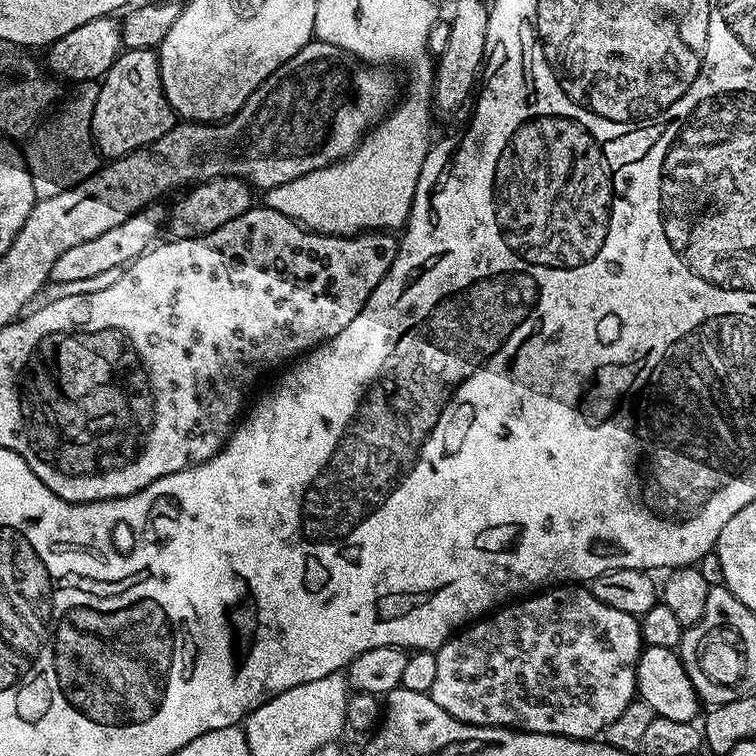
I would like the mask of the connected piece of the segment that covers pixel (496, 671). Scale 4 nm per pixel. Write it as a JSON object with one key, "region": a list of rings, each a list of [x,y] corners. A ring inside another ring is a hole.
{"region":[[[552,586],[539,594],[517,599],[493,611],[487,618],[477,619],[471,626],[465,627],[455,633],[452,639],[447,640],[434,656],[436,669],[432,672],[430,695],[434,698],[434,702],[438,702],[438,706],[442,706],[442,710],[446,710],[446,714],[458,718],[463,724],[494,724],[497,728],[514,728],[522,732],[591,740],[599,737],[604,728],[610,726],[610,722],[614,722],[614,718],[618,718],[618,714],[622,714],[622,710],[626,710],[626,706],[630,706],[630,702],[637,695],[636,663],[641,651],[640,622],[637,617],[626,614],[622,610],[614,610],[606,606],[606,602],[598,602],[598,598],[594,598],[594,594],[587,587]]]}

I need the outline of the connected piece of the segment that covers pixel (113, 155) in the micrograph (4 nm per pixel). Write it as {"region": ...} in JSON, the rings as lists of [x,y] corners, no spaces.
{"region":[[[124,50],[112,63],[110,70],[102,78],[98,87],[98,98],[92,111],[92,142],[95,151],[108,160],[116,160],[119,156],[130,154],[139,148],[153,144],[162,134],[166,134],[178,122],[178,117],[168,105],[162,91],[160,77],[160,58],[153,50]]]}

